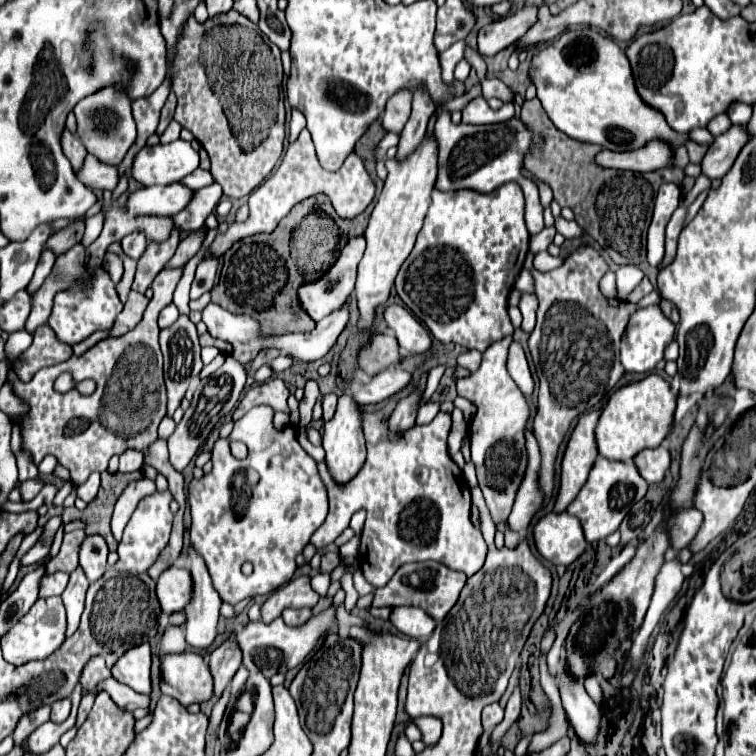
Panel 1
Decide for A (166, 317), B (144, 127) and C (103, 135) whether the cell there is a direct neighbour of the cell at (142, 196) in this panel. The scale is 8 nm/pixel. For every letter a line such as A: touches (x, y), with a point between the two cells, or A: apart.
A: apart
B: apart
C: apart

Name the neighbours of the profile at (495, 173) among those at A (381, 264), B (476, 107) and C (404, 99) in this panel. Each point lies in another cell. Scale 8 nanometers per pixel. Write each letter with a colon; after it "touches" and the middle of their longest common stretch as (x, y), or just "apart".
A: touches (437, 159)
B: touches (487, 123)
C: apart

